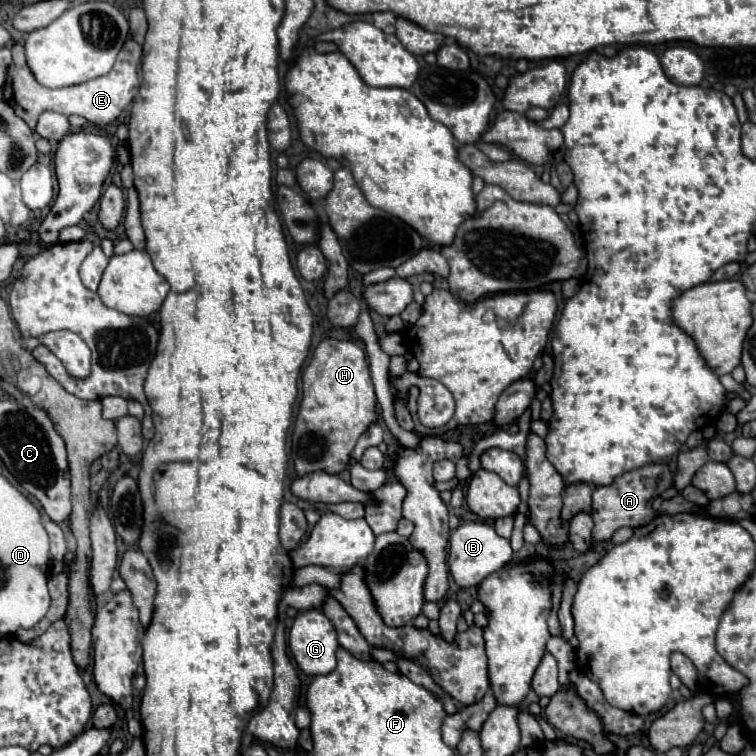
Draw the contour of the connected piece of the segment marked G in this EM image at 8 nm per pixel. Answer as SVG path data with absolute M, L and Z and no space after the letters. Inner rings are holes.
M322 610L300 612L290 628L288 642L304 674L330 674L336 668L338 638Z

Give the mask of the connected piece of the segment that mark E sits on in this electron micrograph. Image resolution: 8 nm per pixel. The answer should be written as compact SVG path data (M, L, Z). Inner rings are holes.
M126 40L124 48L120 50L114 68L94 80L88 80L84 84L76 84L76 86L62 86L62 88L46 88L42 84L38 84L32 76L32 72L26 66L26 58L24 58L24 46L22 44L14 44L12 46L12 64L8 66L8 78L4 84L4 100L16 110L16 114L20 114L20 118L24 118L24 122L28 122L28 126L34 130L38 116L44 110L54 110L60 114L78 114L84 116L88 122L98 124L98 126L106 126L110 122L114 122L120 112L134 100L134 96L138 94L138 66L140 66L140 58L142 58L142 46L136 44L134 40Z

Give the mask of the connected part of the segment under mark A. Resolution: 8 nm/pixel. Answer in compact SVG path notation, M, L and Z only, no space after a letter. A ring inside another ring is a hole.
M648 464L638 470L618 476L610 486L596 486L592 492L592 538L596 542L608 540L618 528L645 526L657 515L652 508L652 498L660 496L672 484L672 474L664 464Z

